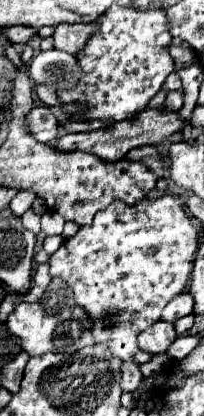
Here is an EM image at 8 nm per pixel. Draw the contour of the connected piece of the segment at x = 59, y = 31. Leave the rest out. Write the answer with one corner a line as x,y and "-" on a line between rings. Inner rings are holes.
96,23
86,25
58,25
54,29
54,49
58,51
78,51
86,43
86,39
98,29

